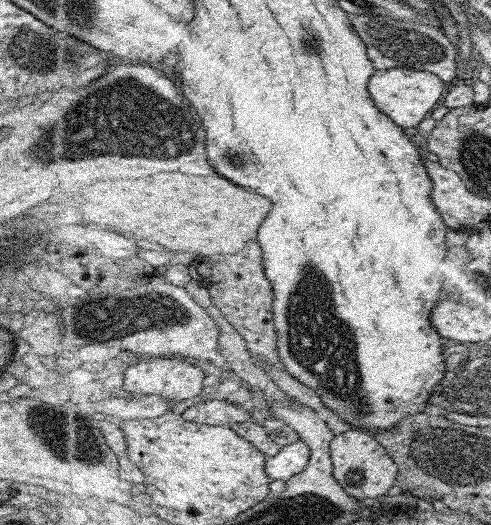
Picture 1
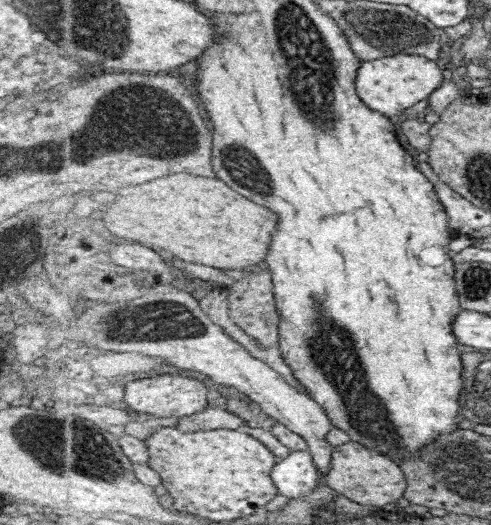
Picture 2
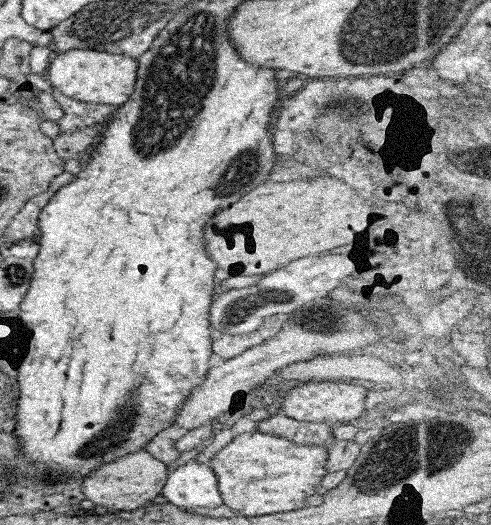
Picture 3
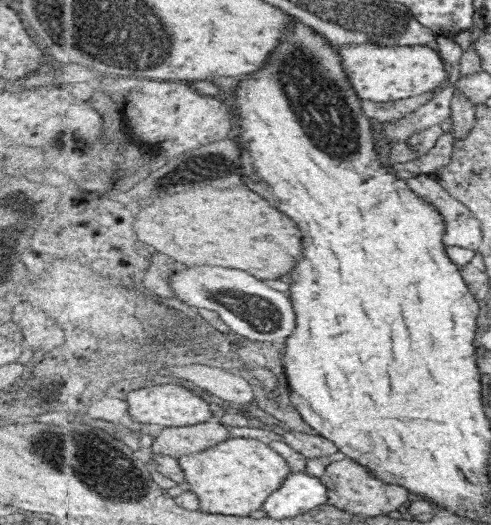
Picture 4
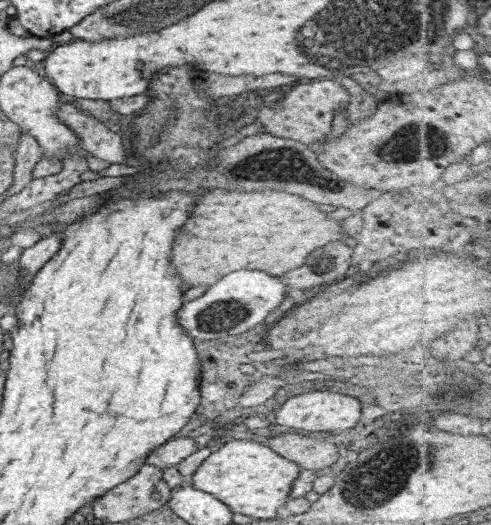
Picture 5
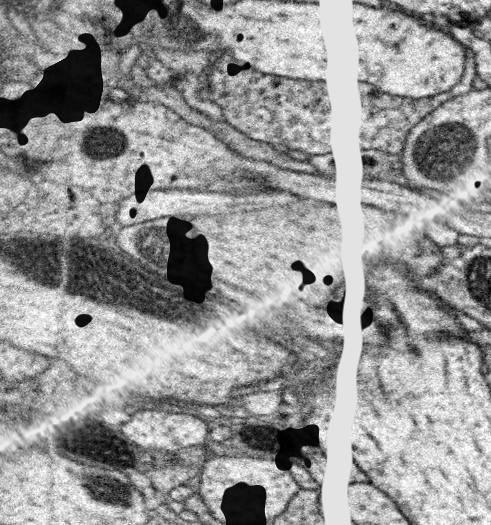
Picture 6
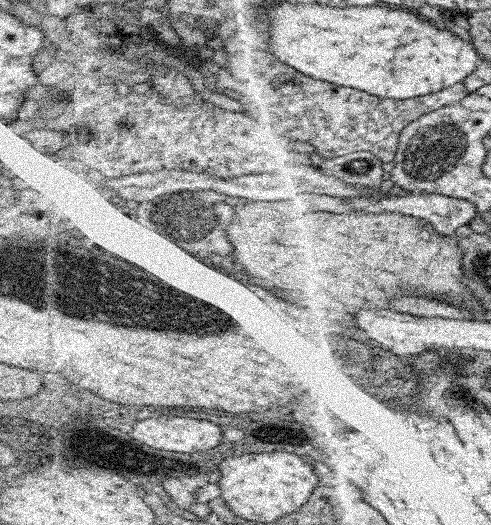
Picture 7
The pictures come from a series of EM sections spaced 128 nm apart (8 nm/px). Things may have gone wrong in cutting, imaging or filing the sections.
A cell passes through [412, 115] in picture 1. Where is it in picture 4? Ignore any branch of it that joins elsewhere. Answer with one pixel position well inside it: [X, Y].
[389, 74]

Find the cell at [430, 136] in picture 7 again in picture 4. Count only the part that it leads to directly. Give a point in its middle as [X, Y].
[476, 87]

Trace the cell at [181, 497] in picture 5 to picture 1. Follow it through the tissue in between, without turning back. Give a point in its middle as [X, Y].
[292, 459]

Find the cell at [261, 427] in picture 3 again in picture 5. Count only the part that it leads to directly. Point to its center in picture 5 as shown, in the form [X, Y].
[310, 453]

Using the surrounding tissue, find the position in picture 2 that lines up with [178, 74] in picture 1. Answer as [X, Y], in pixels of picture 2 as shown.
[181, 74]

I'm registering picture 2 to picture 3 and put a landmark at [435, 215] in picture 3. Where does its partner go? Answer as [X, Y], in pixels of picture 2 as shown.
[55, 215]

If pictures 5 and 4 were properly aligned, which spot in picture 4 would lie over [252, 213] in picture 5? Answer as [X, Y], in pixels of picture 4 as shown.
[238, 213]

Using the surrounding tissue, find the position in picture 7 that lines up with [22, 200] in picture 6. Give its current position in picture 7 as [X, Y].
[5, 206]

